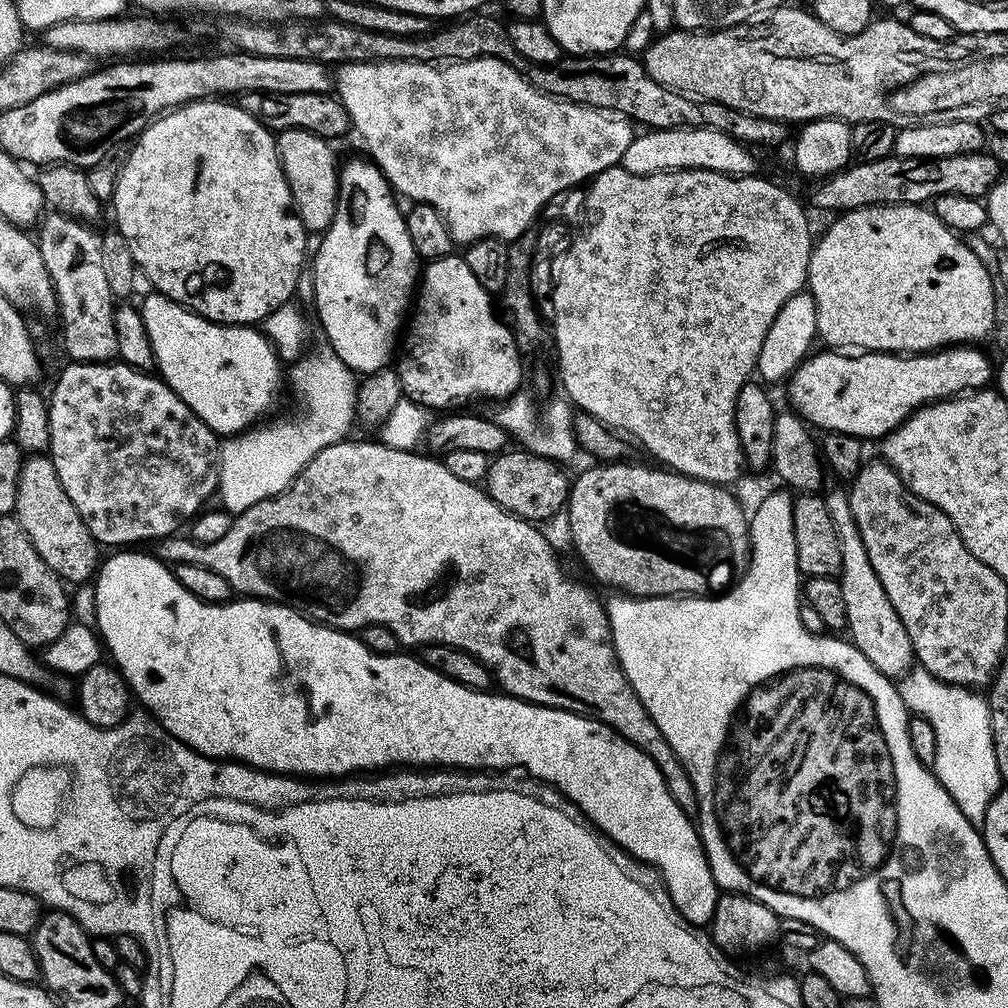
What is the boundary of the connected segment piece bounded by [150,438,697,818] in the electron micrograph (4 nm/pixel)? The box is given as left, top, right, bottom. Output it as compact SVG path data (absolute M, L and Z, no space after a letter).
M345 438L337 442L337 444L331 444L326 446L318 454L314 454L314 458L310 458L310 462L307 466L302 469L299 474L297 474L295 480L292 481L292 485L289 488L280 493L278 496L272 496L269 500L263 500L258 502L254 506L250 506L250 510L239 513L233 519L230 530L226 530L226 534L222 534L222 538L218 538L218 542L210 542L203 546L196 543L195 540L191 538L185 538L185 540L179 540L181 537L179 535L173 534L170 536L164 536L162 539L155 541L151 545L150 552L151 555L155 556L158 560L163 560L165 564L169 566L175 566L177 564L201 564L206 566L210 570L214 570L214 574L222 574L222 578L226 578L230 582L233 593L239 594L244 598L255 598L258 600L271 600L278 604L286 604L296 609L296 611L301 612L304 616L307 616L309 620L315 620L317 624L326 624L329 628L338 628L342 632L355 633L357 630L370 626L371 624L381 624L386 626L390 630L394 630L394 634L400 640L401 645L408 646L408 644L420 644L419 646L427 646L430 644L445 644L451 648L460 648L464 652L469 652L474 658L478 658L483 664L488 668L489 672L492 673L495 683L497 685L501 684L503 691L507 695L515 696L518 700L526 700L530 704L544 704L548 708L561 708L567 712L577 712L579 716L588 716L592 720L600 720L608 728L614 729L619 736L624 737L625 740L635 746L635 748L641 748L645 754L652 759L655 764L660 767L660 773L662 778L666 782L666 786L670 790L670 794L674 798L674 802L678 802L678 806L681 810L687 814L690 818L697 815L696 810L696 791L694 790L694 782L690 782L690 774L686 774L684 765L681 764L680 759L674 754L674 750L670 746L670 742L666 742L666 738L658 730L658 726L650 718L650 714L642 706L640 699L634 694L634 690L630 686L630 682L626 678L626 674L620 668L620 659L616 657L616 651L612 645L612 631L608 625L608 614L605 605L600 604L600 600L587 588L584 584L579 584L576 580L571 580L570 577L564 573L564 568L560 565L560 560L556 557L556 552L554 549L548 545L548 540L539 532L537 525L535 523L522 520L520 517L513 514L513 512L504 512L502 506L497 504L490 499L487 491L483 487L471 484L470 482L462 482L462 478L454 478L454 474L450 474L450 470L446 470L443 459L433 458L431 455L419 456L421 453L419 451L413 450L407 452L406 450L394 450L390 446L377 442L375 439L372 440L352 440L353 438Z

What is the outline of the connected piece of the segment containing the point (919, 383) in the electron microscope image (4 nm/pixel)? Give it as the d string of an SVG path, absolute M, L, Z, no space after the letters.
M949 346L927 354L817 351L801 360L787 381L791 407L809 425L817 424L828 432L883 438L925 404L985 387L993 379L994 364L988 361L986 353L976 348L979 347Z

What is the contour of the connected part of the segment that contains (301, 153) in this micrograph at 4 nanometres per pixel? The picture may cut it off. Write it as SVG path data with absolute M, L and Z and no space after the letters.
M286 129L276 136L276 152L280 155L280 165L286 182L290 186L292 206L296 210L296 217L312 234L323 234L336 213L340 169L331 146L333 145L327 139L304 129Z

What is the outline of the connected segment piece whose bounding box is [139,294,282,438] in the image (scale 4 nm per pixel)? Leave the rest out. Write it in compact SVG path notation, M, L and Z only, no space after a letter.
M159 294L143 297L139 309L146 322L146 334L150 334L150 346L156 355L159 375L184 399L186 406L190 406L190 410L209 424L220 438L235 436L253 427L257 423L256 416L271 406L280 388L282 360L263 331L252 326L214 324Z

